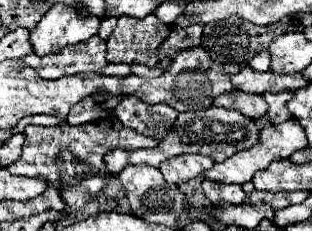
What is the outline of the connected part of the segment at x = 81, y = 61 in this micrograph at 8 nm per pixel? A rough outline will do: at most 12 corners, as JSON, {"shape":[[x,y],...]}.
{"shape":[[94,35],[46,57],[24,61],[44,79],[98,73],[106,41]]}

